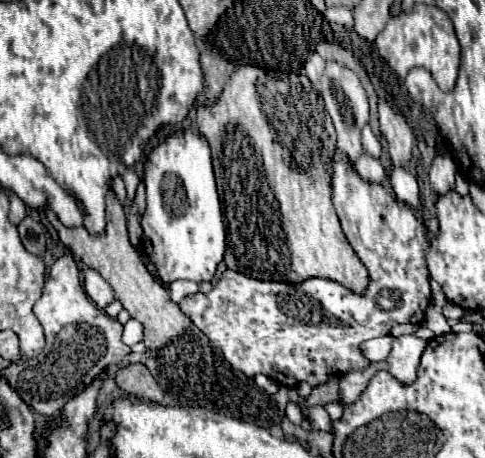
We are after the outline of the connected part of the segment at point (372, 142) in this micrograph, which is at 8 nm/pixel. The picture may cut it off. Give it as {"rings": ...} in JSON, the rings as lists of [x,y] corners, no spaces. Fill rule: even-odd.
{"rings":[[[368,124],[362,128],[362,148],[364,148],[366,154],[370,154],[370,156],[374,156],[374,158],[378,158],[380,152],[382,152],[382,144],[380,144],[380,140],[372,134],[372,130],[370,130]]]}

